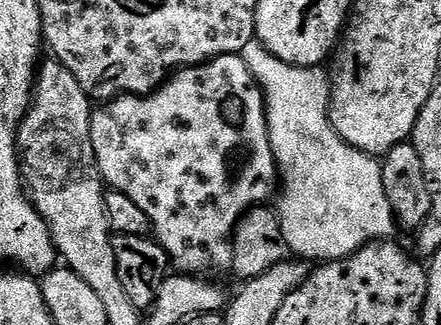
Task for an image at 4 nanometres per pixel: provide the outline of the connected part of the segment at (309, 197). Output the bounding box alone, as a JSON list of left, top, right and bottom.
[241,39,397,262]

